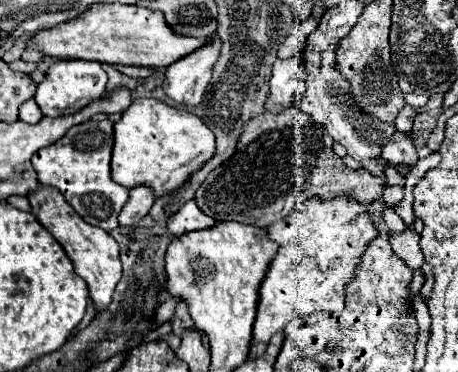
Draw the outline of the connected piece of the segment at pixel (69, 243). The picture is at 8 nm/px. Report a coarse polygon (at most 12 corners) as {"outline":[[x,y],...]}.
{"outline":[[57,189],[29,195],[103,313],[121,279],[117,241]]}

